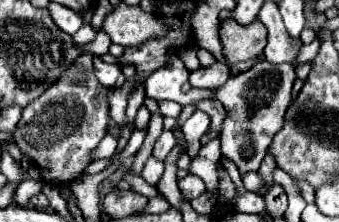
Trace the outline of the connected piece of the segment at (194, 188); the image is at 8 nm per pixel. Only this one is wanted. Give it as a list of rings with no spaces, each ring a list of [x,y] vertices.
[[[185,175],[179,181],[179,189],[181,189],[181,195],[185,201],[193,201],[195,197],[199,197],[205,191],[205,183],[203,183],[203,179],[199,179],[195,175]]]

